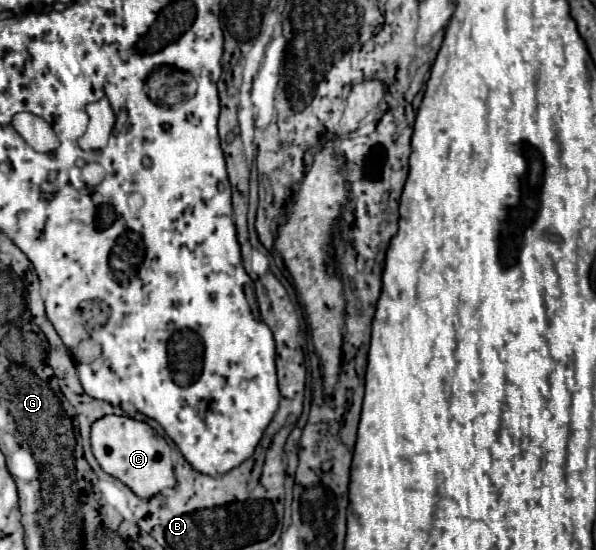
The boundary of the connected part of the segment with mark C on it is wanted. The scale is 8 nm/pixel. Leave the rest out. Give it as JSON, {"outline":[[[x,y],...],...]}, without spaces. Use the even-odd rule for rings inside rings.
{"outline":[[[102,416],[102,420],[94,420],[92,424],[90,442],[102,470],[124,482],[140,498],[168,494],[174,488],[176,478],[170,458],[170,446],[146,422],[134,420],[130,416]]]}

